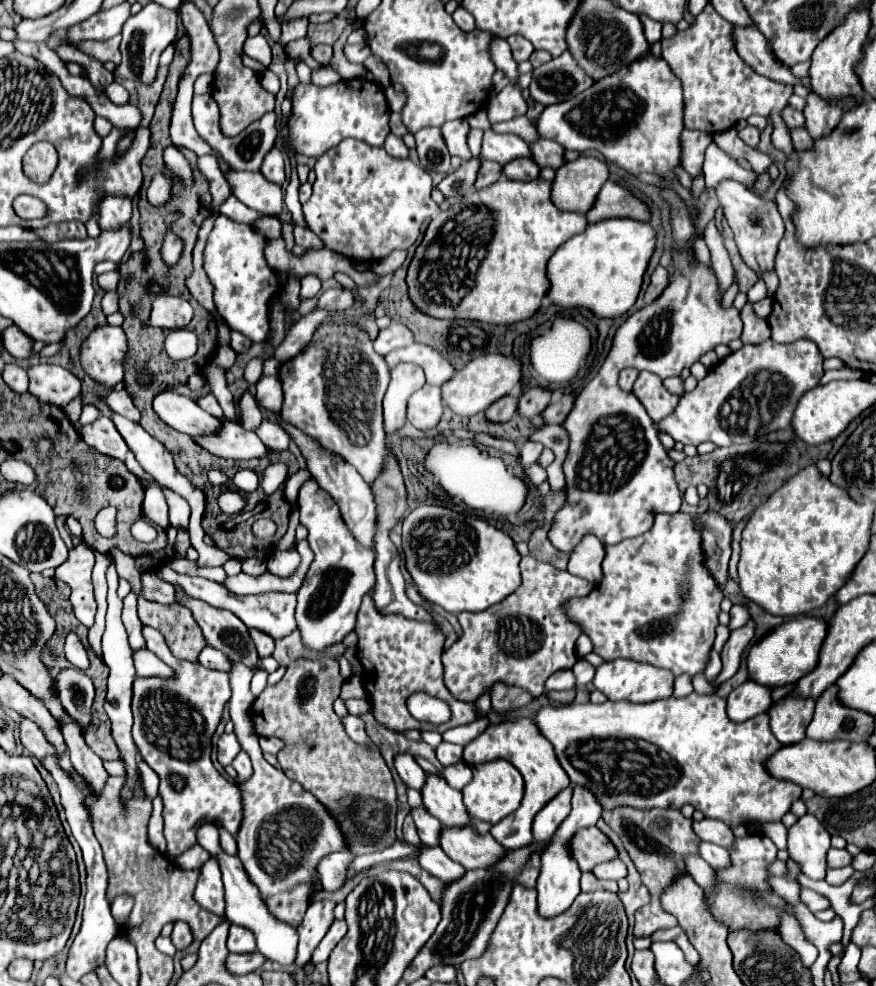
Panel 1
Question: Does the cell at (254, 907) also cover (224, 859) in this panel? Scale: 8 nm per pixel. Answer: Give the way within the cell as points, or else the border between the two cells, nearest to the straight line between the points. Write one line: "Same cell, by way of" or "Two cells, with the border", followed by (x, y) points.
Same cell, by way of (237, 877)

